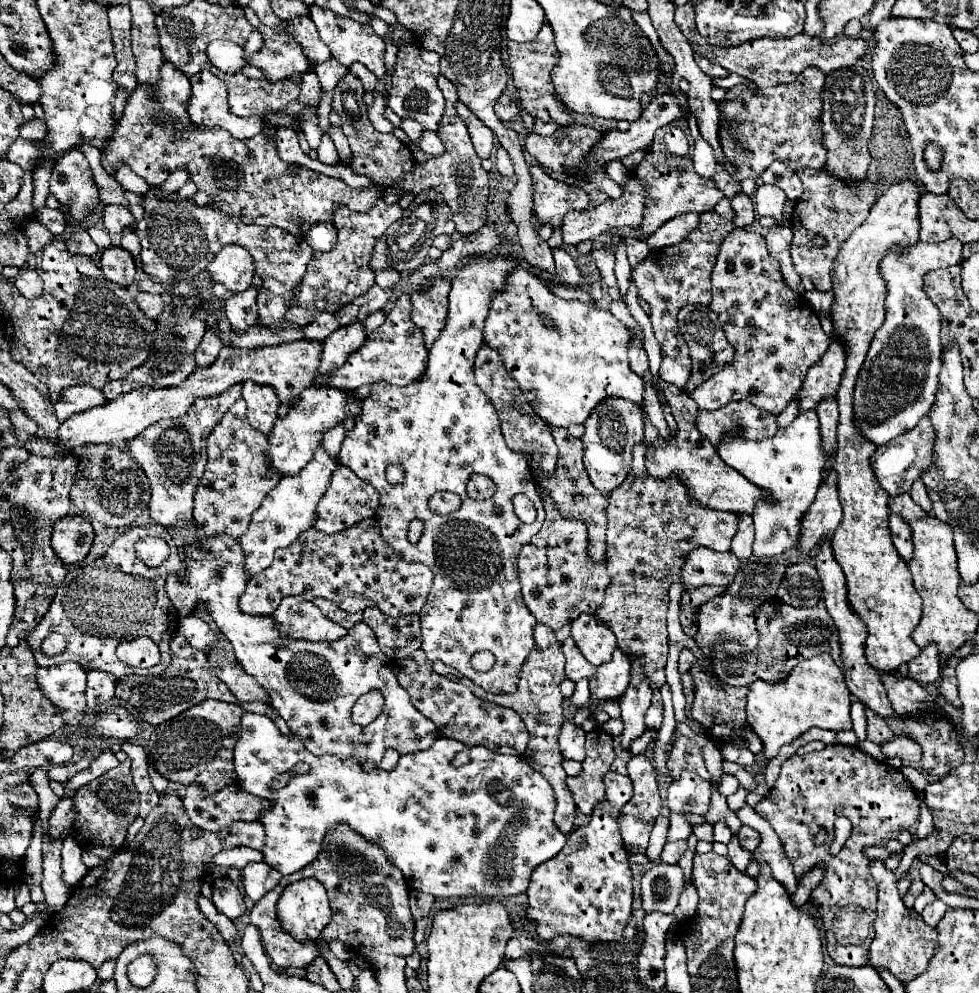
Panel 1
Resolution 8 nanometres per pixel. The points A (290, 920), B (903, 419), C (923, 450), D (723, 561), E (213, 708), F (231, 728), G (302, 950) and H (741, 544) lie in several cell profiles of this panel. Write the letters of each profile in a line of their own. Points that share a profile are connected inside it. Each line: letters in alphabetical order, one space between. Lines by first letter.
A
B
C
D
E F
G
H

